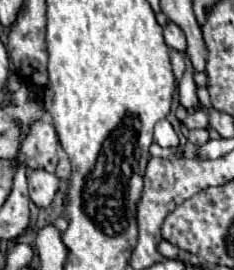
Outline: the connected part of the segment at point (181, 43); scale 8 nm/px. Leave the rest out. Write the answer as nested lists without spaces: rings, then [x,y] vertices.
[[[169,23],[169,25],[165,25],[165,41],[167,41],[167,45],[171,47],[171,49],[175,49],[175,51],[185,51],[187,49],[187,39],[185,39],[185,33],[175,25],[175,23]]]

